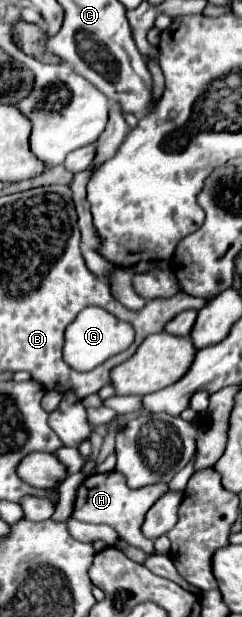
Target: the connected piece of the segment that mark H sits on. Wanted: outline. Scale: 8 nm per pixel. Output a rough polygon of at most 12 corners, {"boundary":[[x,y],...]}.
{"boundary":[[96,473],[80,485],[72,515],[110,525],[154,555],[142,535],[166,483],[132,491],[124,475]]}

